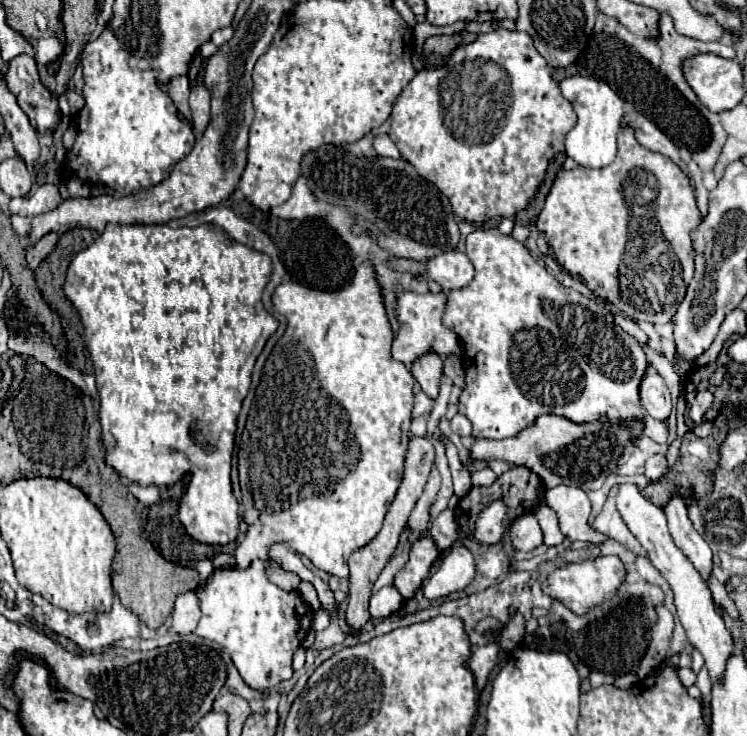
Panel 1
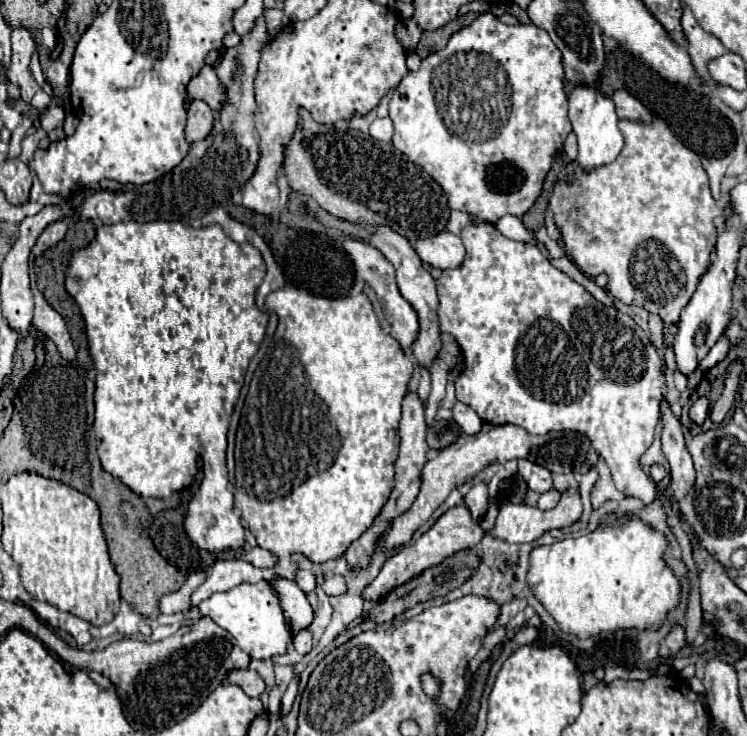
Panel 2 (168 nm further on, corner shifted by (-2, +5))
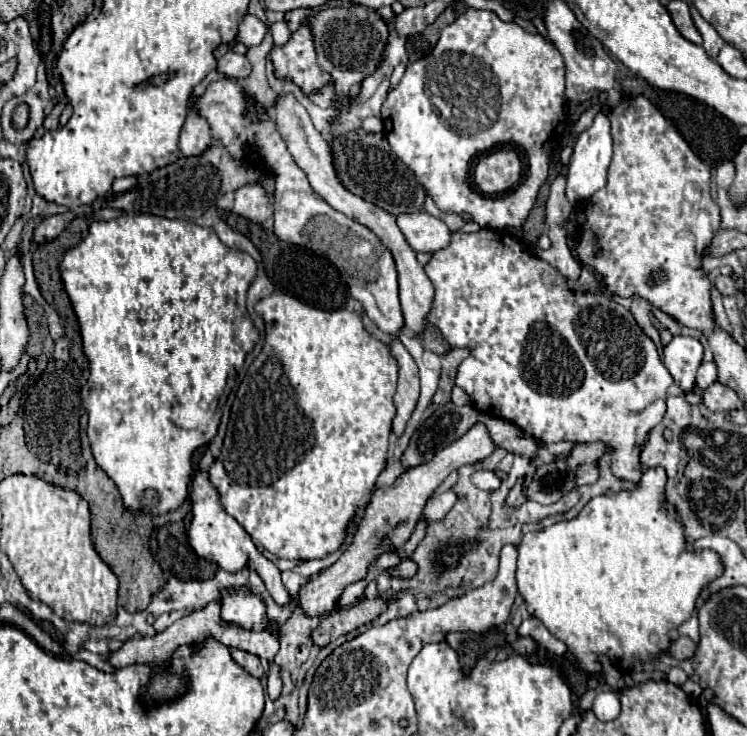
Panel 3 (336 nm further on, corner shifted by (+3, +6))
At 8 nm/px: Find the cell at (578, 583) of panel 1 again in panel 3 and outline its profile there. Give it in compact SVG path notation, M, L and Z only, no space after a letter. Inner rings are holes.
M648 468L640 486L630 492L632 504L624 504L624 492L596 496L574 520L530 532L518 546L518 592L522 594L528 612L540 618L552 636L566 642L568 650L588 672L602 670L596 660L598 654L616 658L622 666L630 668L668 650L668 632L692 616L700 590L722 574L722 562L716 552L686 552L678 514L674 514L672 506L664 504L664 486L664 468Z

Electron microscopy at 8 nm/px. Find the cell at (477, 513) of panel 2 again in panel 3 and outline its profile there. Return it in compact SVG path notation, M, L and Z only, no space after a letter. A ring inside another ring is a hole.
M448 490L440 496L432 496L428 500L428 506L424 508L424 518L428 520L442 520L446 516L446 512L458 502L458 494L454 490Z

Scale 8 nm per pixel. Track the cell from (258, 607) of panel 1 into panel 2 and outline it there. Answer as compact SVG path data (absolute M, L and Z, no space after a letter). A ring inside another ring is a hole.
M259 581L257 585L237 585L225 593L215 593L199 605L199 611L229 631L239 647L253 659L271 659L277 653L285 653L291 639L291 631L285 625L283 611L269 581Z

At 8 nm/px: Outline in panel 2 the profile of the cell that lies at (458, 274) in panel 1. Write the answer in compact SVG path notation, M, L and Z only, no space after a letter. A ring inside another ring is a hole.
M441 231L433 237L423 237L415 243L415 251L423 263L439 269L459 267L465 257L465 247L457 235L451 231Z

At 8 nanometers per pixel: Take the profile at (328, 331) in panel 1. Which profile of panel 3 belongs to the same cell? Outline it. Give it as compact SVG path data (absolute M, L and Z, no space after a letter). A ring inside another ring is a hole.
M274 292L266 298L262 298L254 306L254 310L264 318L266 342L264 342L264 348L258 354L258 358L248 368L248 372L246 372L246 376L244 376L244 380L236 392L232 412L230 412L228 430L226 430L226 438L224 438L224 446L222 446L222 454L208 470L210 480L216 486L216 490L220 492L220 502L222 502L226 512L230 516L234 516L238 520L238 524L244 530L248 530L248 534L254 538L254 542L260 542L268 552L274 552L274 554L284 556L288 560L326 558L328 554L336 552L344 544L352 520L358 514L362 514L362 510L366 510L366 506L370 502L370 494L374 492L376 480L386 466L388 438L390 438L392 420L396 414L396 406L394 406L392 398L396 392L398 362L390 354L390 348L384 342L380 342L378 338L374 338L372 334L366 332L366 328L362 324L362 316L358 312L350 312L344 308L320 310L320 308L314 308L306 302L300 302L298 298L294 298L290 294L284 294L284 292Z

